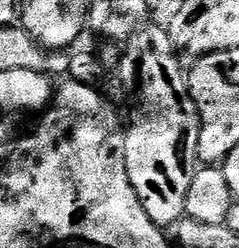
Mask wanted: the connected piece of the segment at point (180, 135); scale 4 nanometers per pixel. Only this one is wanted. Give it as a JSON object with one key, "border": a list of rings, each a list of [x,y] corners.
{"border":[[[154,23],[145,24],[143,27],[137,29],[132,38],[130,38],[123,46],[124,58],[120,61],[120,77],[128,85],[133,85],[136,88],[136,126],[131,126],[128,133],[128,174],[130,175],[131,183],[136,189],[136,194],[139,195],[144,201],[146,211],[156,225],[161,227],[169,227],[176,220],[179,222],[185,216],[184,208],[186,207],[186,195],[190,195],[190,183],[194,179],[198,162],[196,156],[201,156],[202,153],[202,118],[200,116],[200,107],[197,105],[196,100],[192,98],[192,93],[188,89],[188,73],[186,72],[186,65],[182,60],[181,54],[178,52],[175,41],[172,40],[171,32],[167,28],[164,29],[160,25]]]}

